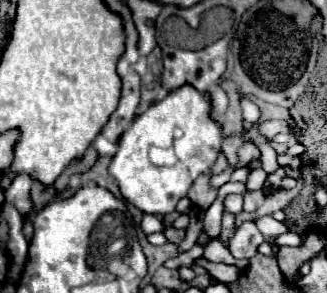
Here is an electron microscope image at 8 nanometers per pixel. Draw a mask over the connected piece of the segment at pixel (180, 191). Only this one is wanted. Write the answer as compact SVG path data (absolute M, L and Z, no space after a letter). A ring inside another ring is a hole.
M183 85L171 91L163 101L151 105L143 115L133 119L129 131L121 135L117 153L109 165L109 173L115 177L121 197L129 205L135 205L139 211L159 217L175 211L179 199L187 195L193 181L217 161L223 131L217 127L217 123L211 119L209 113L211 113L209 97L205 93L199 93L191 85ZM161 129L181 131L181 137L173 139L177 155L175 167L155 167L147 157L151 145L161 143Z

